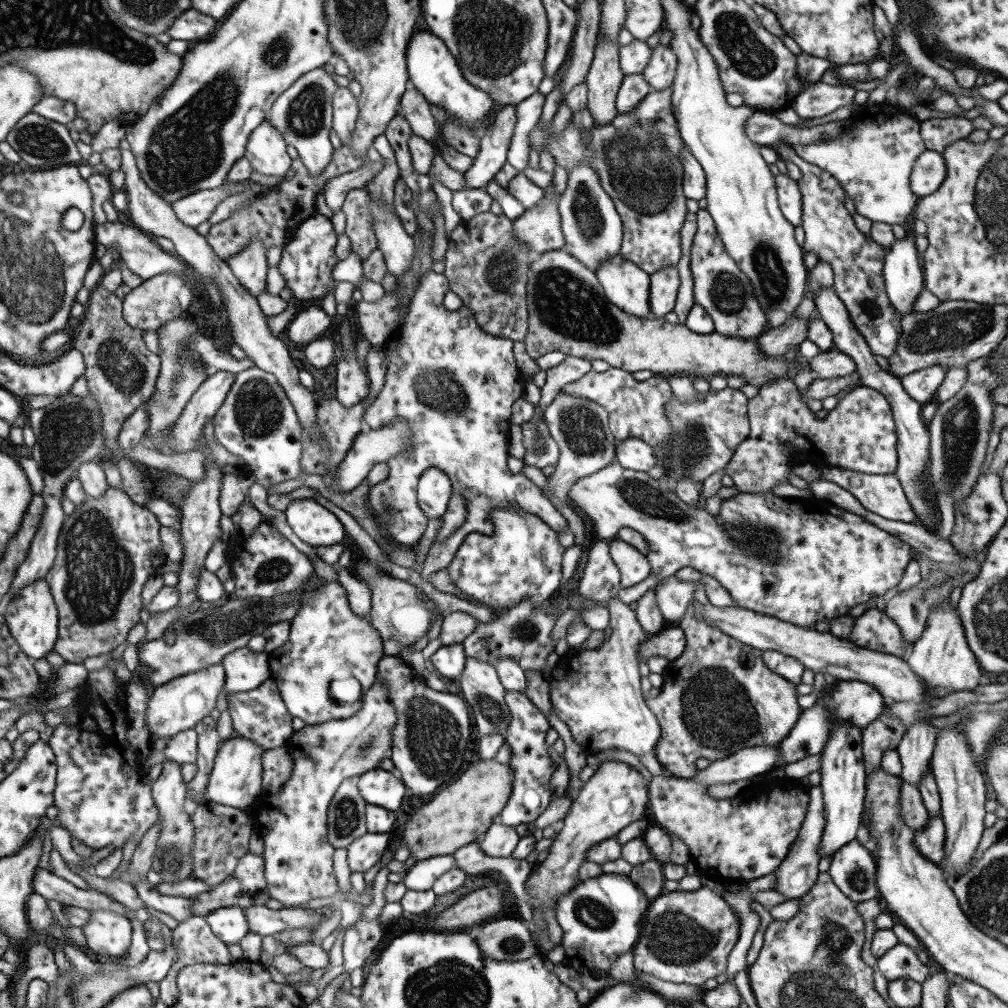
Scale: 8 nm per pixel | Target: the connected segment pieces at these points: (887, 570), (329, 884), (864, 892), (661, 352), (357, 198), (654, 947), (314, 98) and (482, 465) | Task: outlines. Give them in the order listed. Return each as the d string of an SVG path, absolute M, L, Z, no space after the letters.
M611 462L607 466L575 480L569 490L567 496L575 503L577 508L591 520L595 530L596 537L603 540L610 540L615 537L617 531L623 527L634 530L636 533L643 536L647 542L647 552L644 558L650 569L650 575L661 581L663 578L674 576L675 572L683 567L691 567L700 574L705 574L714 578L714 580L729 594L733 600L734 607L751 610L753 612L764 614L764 616L774 617L777 621L787 622L792 626L803 628L804 630L815 631L814 625L817 622L827 624L830 619L845 616L854 606L861 603L866 603L876 597L881 597L885 592L895 587L900 581L903 571L911 560L910 546L903 542L902 539L897 538L895 535L887 533L887 531L879 529L873 523L863 519L859 515L845 511L841 507L837 507L835 503L824 500L824 498L813 497L811 502L802 503L798 500L788 500L783 497L777 497L770 492L767 493L741 493L738 492L733 496L723 498L720 503L719 513L715 516L709 515L702 506L687 505L681 499L677 498L673 491L669 491L660 480L650 478L647 473L639 472L636 470L629 470L622 467L617 462Z
M375 679L371 687L362 694L362 700L360 700L360 708L357 710L357 713L352 714L349 718L344 719L335 719L327 722L322 722L318 725L305 725L297 731L293 731L293 734L288 738L286 747L293 760L293 771L289 773L289 779L281 785L281 789L277 793L268 793L265 795L259 795L255 803L250 806L250 811L252 812L251 816L251 825L253 830L257 832L263 843L263 862L264 862L264 872L263 876L265 877L267 892L269 893L270 898L281 902L285 907L294 907L303 902L307 902L313 898L325 898L331 897L339 893L338 886L336 884L336 878L333 872L333 853L334 848L328 844L327 832L326 832L326 812L327 807L329 806L331 797L333 796L336 787L345 780L345 778L351 778L351 776L359 776L366 772L367 770L373 770L378 768L379 762L383 758L389 758L391 748L391 732L393 732L393 726L397 722L396 711L391 703L390 696L388 696L388 688L385 687L385 679Z
M855 839L837 849L827 872L833 884L853 902L877 896L874 857Z
M560 249L551 250L534 256L527 268L527 282L525 282L525 304L527 307L527 334L523 338L527 355L535 360L551 351L562 352L565 356L581 358L587 361L603 360L609 367L617 367L627 372L649 370L654 375L666 378L667 376L685 376L688 378L703 378L709 380L712 376L741 376L744 384L763 386L773 380L785 378L792 380L799 370L797 362L785 362L783 358L766 358L757 341L753 339L738 339L726 337L715 332L697 334L687 330L683 324L671 324L661 319L637 318L619 310L612 305L605 296L599 281L593 271L585 268L573 256Z
M352 188L347 191L340 209L345 215L344 233L349 238L350 250L359 257L359 260L367 258L371 251L377 250L367 201L369 201L369 195L365 188Z
M709 887L693 891L663 892L647 906L639 940L633 946L633 966L645 974L673 984L699 986L724 973L728 954L739 934L739 919L722 896Z
M322 65L299 76L287 90L277 96L277 99L266 113L266 122L272 125L275 131L281 132L280 138L287 146L287 149L290 150L294 157L300 159L300 162L305 166L307 172L309 172L309 176L313 176L313 178L317 178L325 170L325 166L329 165L334 154L328 134L332 122L332 95L336 91L337 86L332 80L333 76L329 76L325 72Z
M427 270L427 274L419 278L419 284L409 300L404 321L396 331L394 346L387 346L382 352L385 362L383 385L377 397L362 414L362 419L368 424L370 430L381 430L383 426L391 424L397 418L405 420L411 430L409 438L413 440L413 443L409 443L409 447L401 451L399 455L385 461L388 468L387 478L373 485L368 491L371 511L385 509L383 503L391 505L389 514L381 513L389 517L387 522L389 533L397 543L412 545L418 541L426 528L427 517L419 509L416 499L417 481L424 470L435 467L445 471L451 483L451 492L461 493L461 497L465 497L467 516L463 524L455 529L449 540L443 540L441 544L432 544L424 555L419 574L425 580L451 563L453 554L466 536L489 536L491 530L489 510L491 509L517 505L519 509L539 517L556 533L563 532L567 528L567 522L563 516L559 514L559 511L555 511L555 507L545 495L541 494L539 487L521 472L511 473L505 463L508 457L507 429L511 405L515 399L520 398L524 385L523 374L517 369L511 352L512 341L483 332L475 322L473 314L463 306L455 311L447 311L441 305L447 290L449 290L449 283L443 273Z

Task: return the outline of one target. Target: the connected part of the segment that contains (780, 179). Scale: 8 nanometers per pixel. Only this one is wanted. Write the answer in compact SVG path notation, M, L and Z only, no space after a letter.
M787 175L774 177L775 192L781 215L793 226L801 225L801 193L796 181Z

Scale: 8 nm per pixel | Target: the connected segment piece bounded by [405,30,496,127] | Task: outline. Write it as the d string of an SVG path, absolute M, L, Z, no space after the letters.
M416 30L411 34L405 48L405 62L408 83L428 104L440 107L448 117L463 125L472 127L477 122L485 120L487 114L496 105L485 92L475 89L475 86L466 82L453 55L447 50L443 41L429 30Z

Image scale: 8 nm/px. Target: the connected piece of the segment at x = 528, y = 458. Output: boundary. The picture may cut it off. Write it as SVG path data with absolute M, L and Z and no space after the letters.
M539 420L532 426L526 422L520 424L522 445L525 448L522 460L525 465L542 469L555 464L559 456L556 442L549 436L547 424Z

